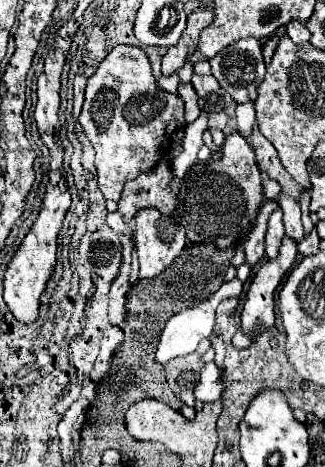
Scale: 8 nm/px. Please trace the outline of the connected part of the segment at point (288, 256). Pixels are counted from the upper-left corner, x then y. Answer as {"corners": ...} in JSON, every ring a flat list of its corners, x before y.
{"corners":[[289,237,283,239,279,257,275,261,265,261,253,275,253,281,245,293,245,303,241,311,241,331,249,337,255,333,257,321,263,323,263,331,271,329,275,323,275,289,289,273,297,257,297,243]]}

